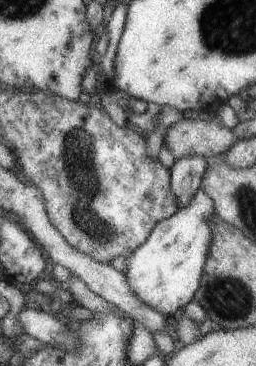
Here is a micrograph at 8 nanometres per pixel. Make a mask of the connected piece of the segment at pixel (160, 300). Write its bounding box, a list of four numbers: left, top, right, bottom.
[123,187,216,320]

